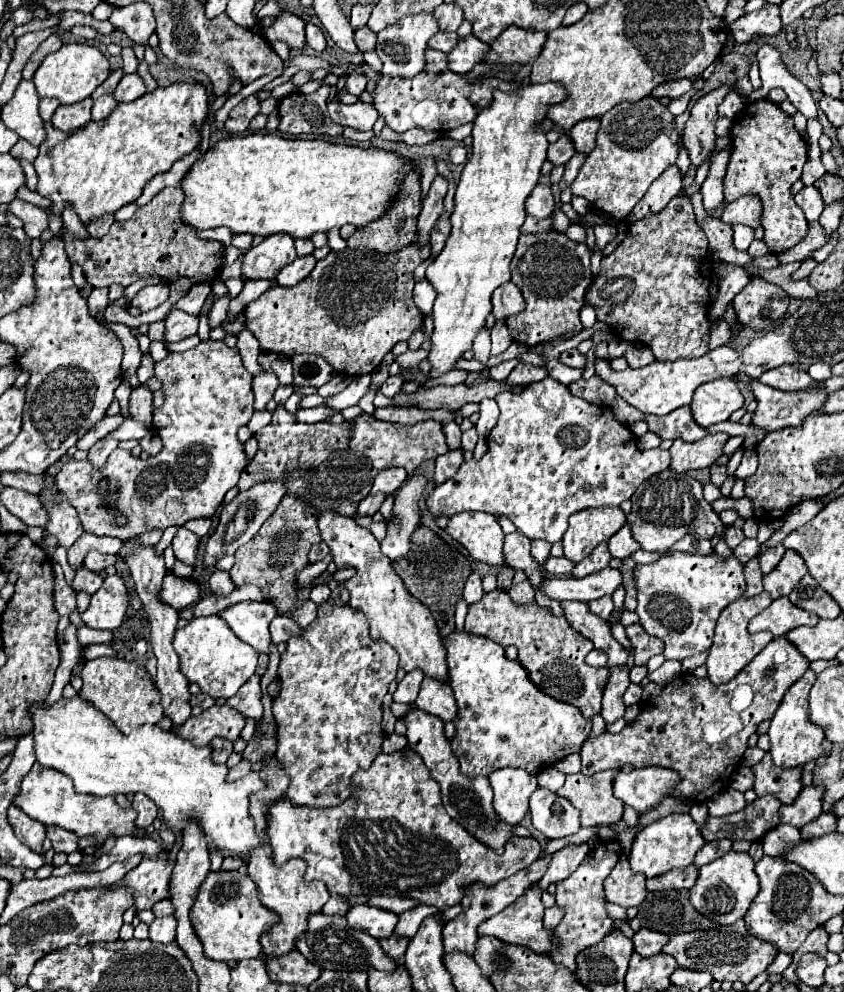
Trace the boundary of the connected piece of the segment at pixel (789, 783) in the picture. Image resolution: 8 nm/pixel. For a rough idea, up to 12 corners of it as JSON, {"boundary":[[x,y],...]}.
{"boundary":[[769,752],[751,770],[757,796],[791,804],[803,788],[799,768],[775,768]]}

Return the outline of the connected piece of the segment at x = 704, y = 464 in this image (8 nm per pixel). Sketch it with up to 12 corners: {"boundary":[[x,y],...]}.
{"boundary":[[707,434],[699,442],[675,440],[671,470],[709,468],[723,454],[727,434]]}

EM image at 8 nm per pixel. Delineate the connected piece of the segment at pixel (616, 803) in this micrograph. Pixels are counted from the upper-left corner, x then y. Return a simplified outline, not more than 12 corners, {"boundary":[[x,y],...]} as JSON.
{"boundary":[[615,770],[569,774],[559,796],[581,812],[581,826],[613,824],[623,802]]}

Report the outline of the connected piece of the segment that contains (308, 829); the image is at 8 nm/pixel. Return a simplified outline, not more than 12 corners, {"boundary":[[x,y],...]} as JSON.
{"boundary":[[409,746],[335,808],[269,806],[271,858],[331,894],[459,904],[539,860],[441,804]]}

